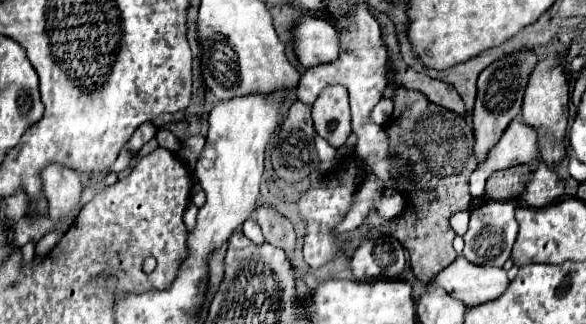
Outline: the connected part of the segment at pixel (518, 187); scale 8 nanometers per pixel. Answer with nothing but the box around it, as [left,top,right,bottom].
[485,165,529,201]

